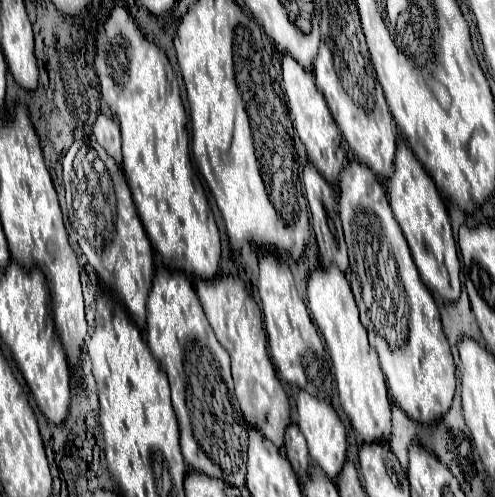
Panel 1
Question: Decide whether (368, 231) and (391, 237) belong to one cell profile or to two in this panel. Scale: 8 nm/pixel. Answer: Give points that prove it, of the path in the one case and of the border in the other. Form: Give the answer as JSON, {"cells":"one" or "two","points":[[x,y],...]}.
{"cells":"one","points":[[380,235]]}

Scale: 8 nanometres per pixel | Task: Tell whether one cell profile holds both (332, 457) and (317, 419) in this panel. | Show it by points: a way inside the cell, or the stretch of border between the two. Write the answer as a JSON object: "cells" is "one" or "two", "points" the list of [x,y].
{"cells":"one","points":[[330,453],[318,429]]}

